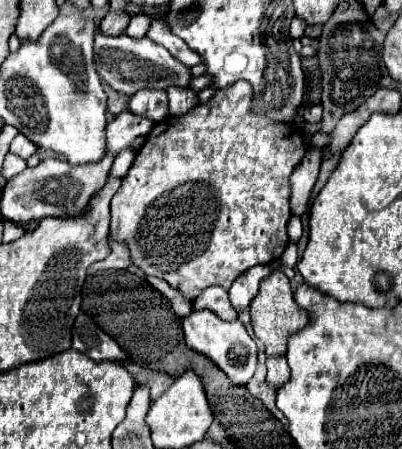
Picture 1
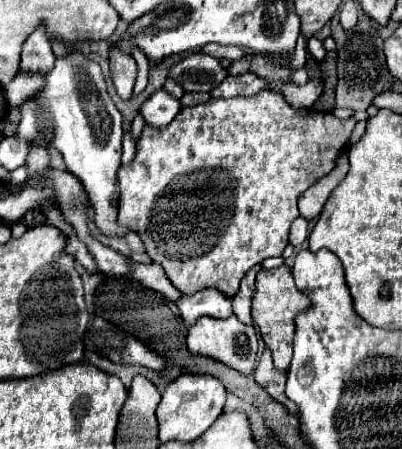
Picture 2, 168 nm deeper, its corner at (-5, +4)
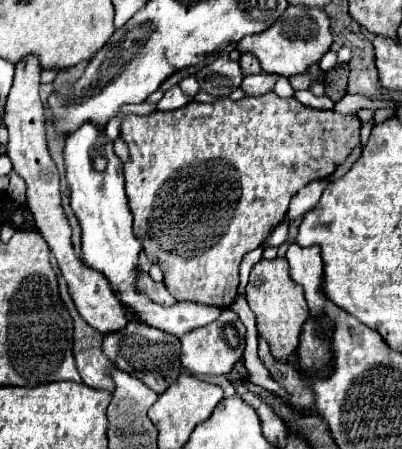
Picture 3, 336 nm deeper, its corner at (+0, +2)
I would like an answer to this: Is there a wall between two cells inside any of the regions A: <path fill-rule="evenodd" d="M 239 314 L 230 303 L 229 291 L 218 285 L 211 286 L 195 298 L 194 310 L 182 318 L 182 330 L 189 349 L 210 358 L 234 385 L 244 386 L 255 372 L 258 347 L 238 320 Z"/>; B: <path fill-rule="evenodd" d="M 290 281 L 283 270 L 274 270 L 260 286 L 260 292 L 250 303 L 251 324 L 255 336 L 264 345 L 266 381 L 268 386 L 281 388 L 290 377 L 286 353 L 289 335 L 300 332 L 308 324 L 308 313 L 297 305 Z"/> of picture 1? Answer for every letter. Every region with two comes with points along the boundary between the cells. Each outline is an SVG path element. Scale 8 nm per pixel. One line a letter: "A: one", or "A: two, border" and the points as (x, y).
A: two, border (194, 309), (207, 308), (227, 321), (237, 319)
B: one

